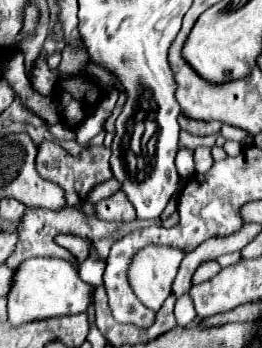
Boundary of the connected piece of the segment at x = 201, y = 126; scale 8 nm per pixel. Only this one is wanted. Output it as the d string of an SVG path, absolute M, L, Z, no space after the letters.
M180 115L180 127L192 135L214 135L214 133L220 133L222 123L220 121L192 121Z

